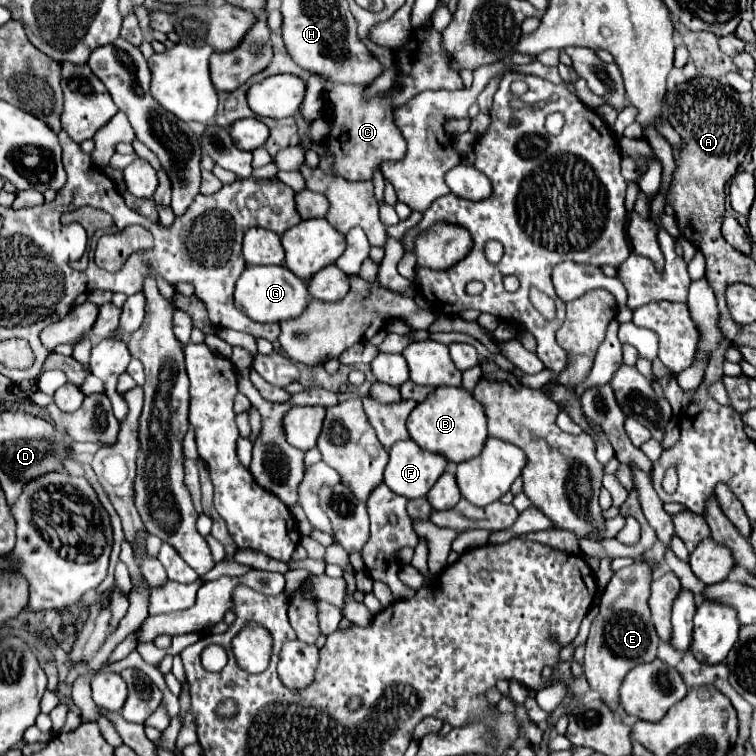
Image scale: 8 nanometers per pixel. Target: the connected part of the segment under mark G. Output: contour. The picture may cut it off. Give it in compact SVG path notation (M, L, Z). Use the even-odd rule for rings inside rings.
M247 266L235 288L235 306L255 322L281 322L297 318L307 308L309 298L307 282L295 278L295 274L283 266Z

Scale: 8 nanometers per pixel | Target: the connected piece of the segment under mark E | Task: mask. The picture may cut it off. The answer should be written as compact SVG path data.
M635 562L611 578L611 582L605 588L605 594L601 598L601 610L599 616L593 620L591 634L587 638L587 652L585 652L585 676L593 690L597 690L605 704L611 710L617 710L619 700L619 686L623 682L623 676L637 664L651 662L657 656L657 644L659 636L651 624L649 618L649 584L651 574L657 566Z

